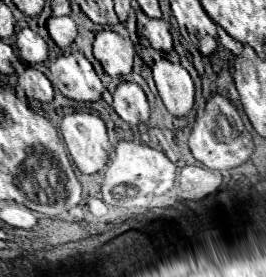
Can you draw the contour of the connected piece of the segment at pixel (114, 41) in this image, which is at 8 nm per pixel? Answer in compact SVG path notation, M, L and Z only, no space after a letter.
M103 29L93 41L93 57L103 65L111 77L123 77L131 73L135 49L115 31Z

